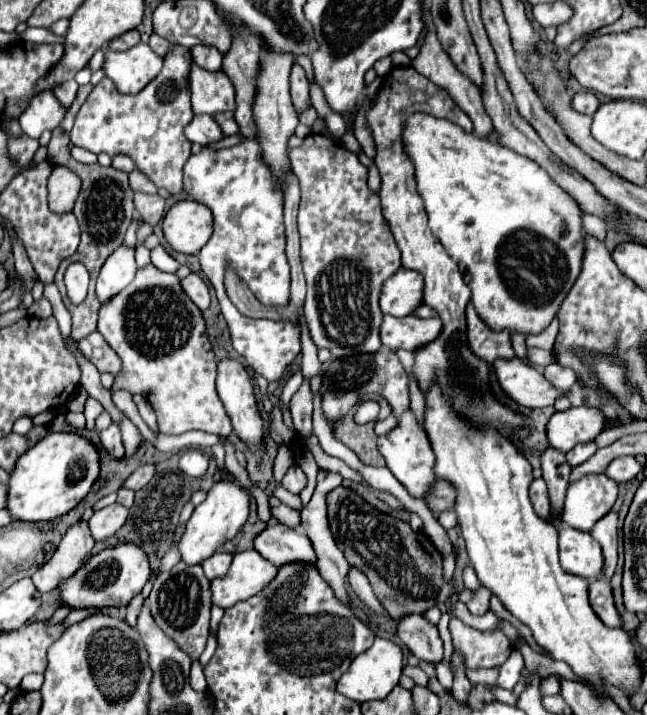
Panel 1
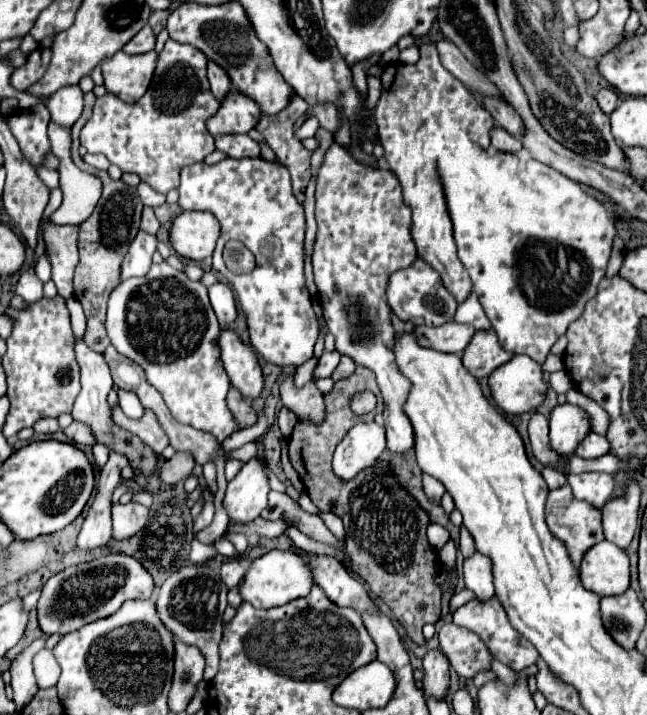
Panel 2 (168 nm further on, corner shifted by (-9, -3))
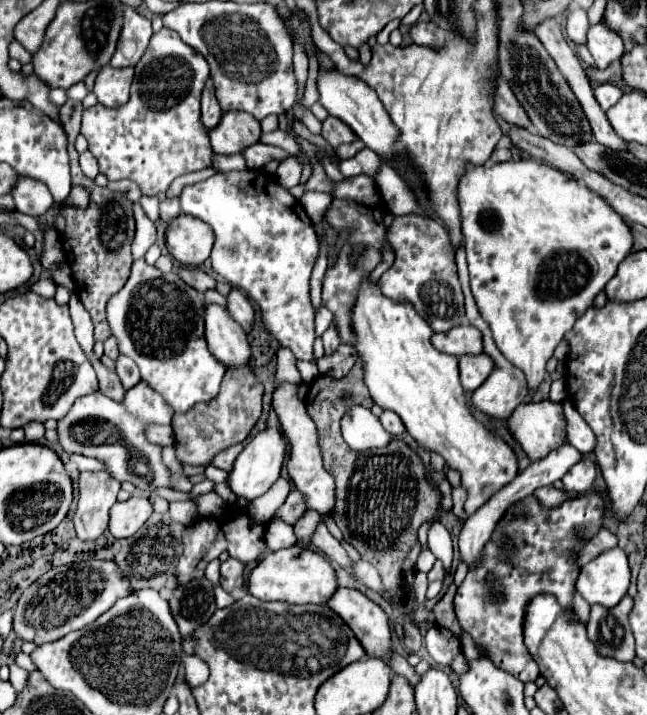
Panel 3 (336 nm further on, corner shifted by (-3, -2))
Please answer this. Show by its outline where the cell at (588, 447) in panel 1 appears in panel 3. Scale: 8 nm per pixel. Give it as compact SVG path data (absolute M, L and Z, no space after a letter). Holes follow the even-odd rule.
M563 401L563 411L567 419L567 439L569 443L583 455L591 455L595 451L595 435L585 419L575 411L571 401Z

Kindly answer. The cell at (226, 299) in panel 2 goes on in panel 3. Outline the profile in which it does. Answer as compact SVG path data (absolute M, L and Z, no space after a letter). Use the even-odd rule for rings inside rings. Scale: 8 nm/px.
M231 289L231 291L229 291L225 309L229 311L229 315L231 315L245 331L251 329L251 323L253 323L253 307L251 307L249 299L247 299L239 289Z

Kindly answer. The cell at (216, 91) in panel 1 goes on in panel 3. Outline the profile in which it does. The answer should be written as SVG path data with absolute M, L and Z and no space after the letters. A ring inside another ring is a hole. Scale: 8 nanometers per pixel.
M225 111L223 119L219 121L219 127L215 127L215 131L209 131L213 151L221 155L239 153L247 145L257 143L259 137L259 121L251 119L251 115L243 111Z

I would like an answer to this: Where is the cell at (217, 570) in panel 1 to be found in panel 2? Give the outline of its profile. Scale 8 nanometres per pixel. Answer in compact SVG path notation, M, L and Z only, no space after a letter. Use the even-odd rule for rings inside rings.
M231 558L231 560L227 560L227 562L221 566L221 578L223 578L223 582L227 584L227 588L237 586L243 576L245 576L245 568L243 568L243 564L241 564L237 558Z

